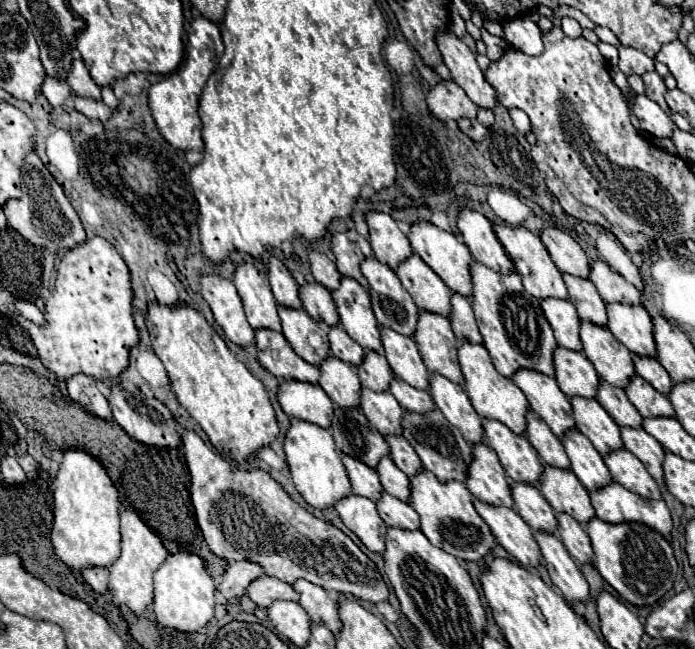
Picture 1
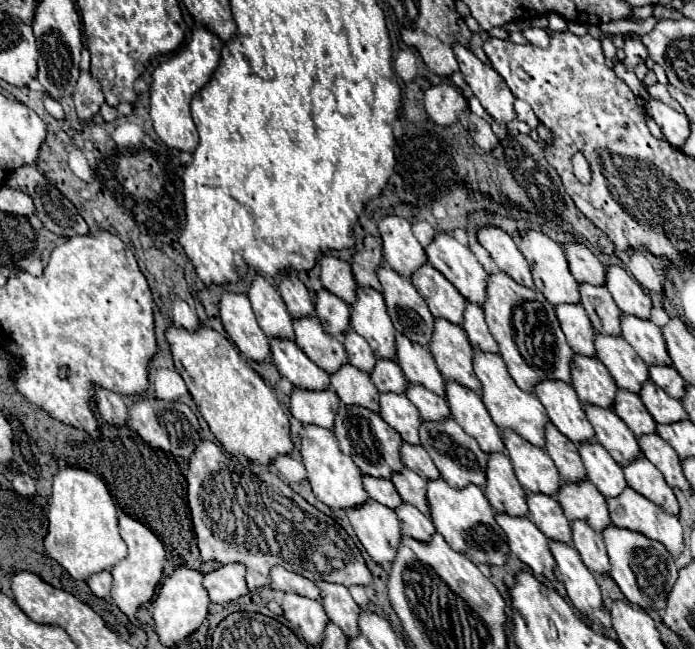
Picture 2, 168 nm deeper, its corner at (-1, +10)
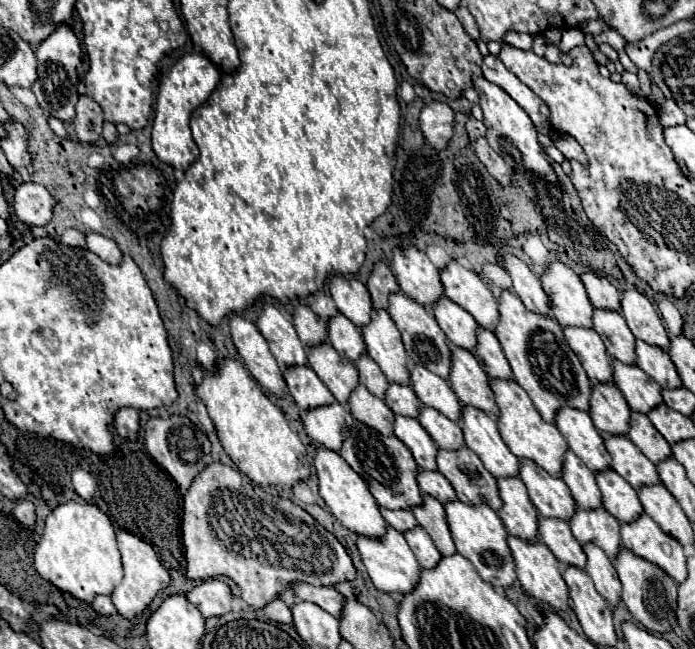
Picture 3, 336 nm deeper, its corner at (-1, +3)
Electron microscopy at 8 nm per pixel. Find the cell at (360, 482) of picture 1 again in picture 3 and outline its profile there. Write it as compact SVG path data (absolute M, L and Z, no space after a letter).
M381 508L381 516L387 520L389 526L393 526L399 532L407 532L407 530L417 526L417 520L415 520L411 510L387 510L387 508Z

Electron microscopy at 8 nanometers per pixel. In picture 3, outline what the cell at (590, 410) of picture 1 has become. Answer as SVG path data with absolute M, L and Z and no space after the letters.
M603 434L605 448L613 458L613 470L623 476L635 490L643 486L661 484L655 464L643 456L643 452L625 436Z

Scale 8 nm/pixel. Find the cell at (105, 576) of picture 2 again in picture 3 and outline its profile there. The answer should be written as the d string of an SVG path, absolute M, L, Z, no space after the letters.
M97 596L97 600L93 602L93 610L97 614L103 614L103 616L115 614L115 606L113 606L113 602L111 602L109 596Z

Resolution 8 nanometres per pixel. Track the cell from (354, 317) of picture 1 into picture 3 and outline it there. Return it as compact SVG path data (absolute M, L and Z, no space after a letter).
M373 310L371 324L363 328L363 340L367 344L367 354L379 364L389 382L409 384L409 356L403 348L401 334L393 324L387 310Z

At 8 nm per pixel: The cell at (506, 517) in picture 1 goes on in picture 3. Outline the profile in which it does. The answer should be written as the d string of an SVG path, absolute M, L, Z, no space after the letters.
M509 536L507 542L509 542L509 548L511 548L515 564L517 564L517 580L521 584L521 590L531 598L537 598L537 600L549 604L553 610L569 610L571 608L569 606L569 590L563 580L563 574L561 574L563 566L551 554L551 550L543 542L529 544L529 542L519 540L515 536Z

